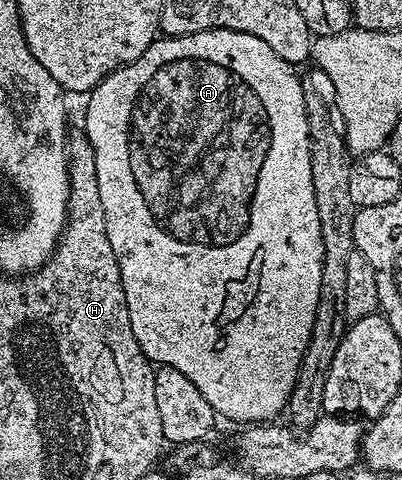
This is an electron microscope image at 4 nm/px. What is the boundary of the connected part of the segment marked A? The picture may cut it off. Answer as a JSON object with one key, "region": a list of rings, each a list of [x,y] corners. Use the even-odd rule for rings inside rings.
{"region":[[[213,29],[212,31],[200,31],[189,33],[183,37],[163,36],[156,39],[132,63],[123,65],[122,68],[112,71],[98,86],[91,89],[86,101],[86,126],[84,132],[86,138],[92,143],[92,151],[96,159],[96,183],[100,187],[100,203],[104,203],[104,223],[108,231],[108,243],[112,243],[112,251],[116,251],[116,263],[120,263],[120,279],[124,283],[124,299],[128,303],[128,319],[132,319],[132,335],[136,335],[136,343],[144,351],[144,355],[155,366],[171,365],[176,371],[184,371],[196,387],[200,387],[200,395],[212,403],[215,414],[219,418],[227,417],[230,421],[246,421],[242,423],[270,423],[274,417],[286,408],[286,400],[290,398],[292,387],[296,383],[298,368],[302,362],[302,356],[306,350],[306,344],[312,331],[312,323],[318,307],[320,295],[320,277],[322,275],[322,256],[324,255],[324,239],[320,235],[320,215],[316,212],[316,191],[312,191],[312,163],[310,162],[310,136],[308,135],[308,119],[306,118],[306,104],[304,103],[304,91],[302,90],[303,78],[297,77],[295,66],[290,65],[264,39],[256,39],[256,35],[248,35],[240,31],[228,31],[227,29]]]}

